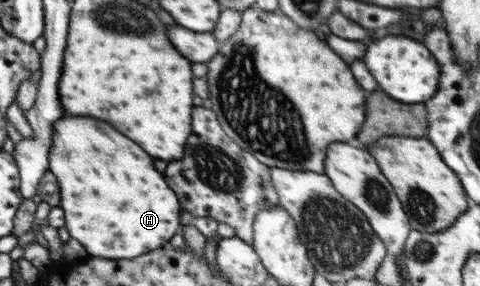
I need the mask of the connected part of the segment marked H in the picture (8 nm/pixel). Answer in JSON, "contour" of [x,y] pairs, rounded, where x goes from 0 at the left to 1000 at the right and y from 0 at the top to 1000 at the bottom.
{"contour":[[[133,395],[110,430],[108,507],[100,521],[100,594],[110,601],[123,643],[123,724],[135,741],[135,797],[146,832],[177,867],[188,902],[279,906],[340,864],[375,811],[381,734],[369,713],[360,664],[323,594],[319,552],[231,434]]]}

